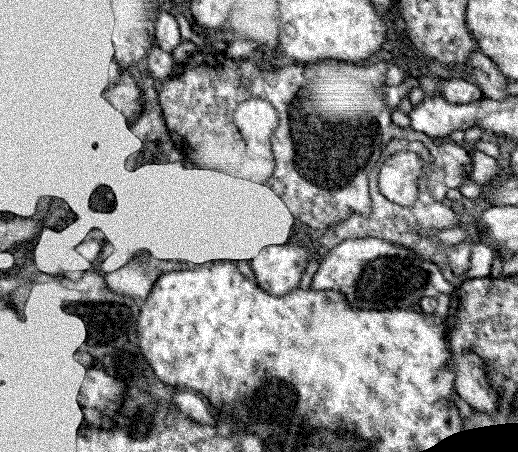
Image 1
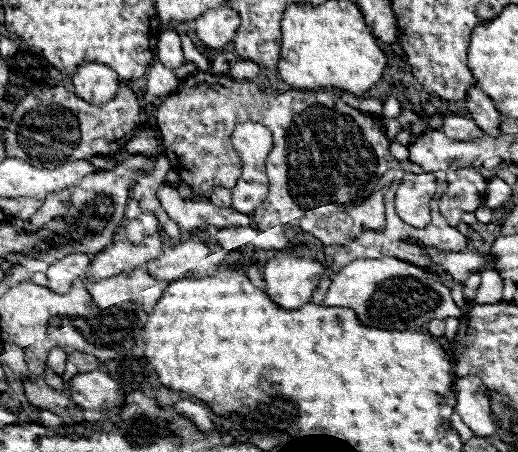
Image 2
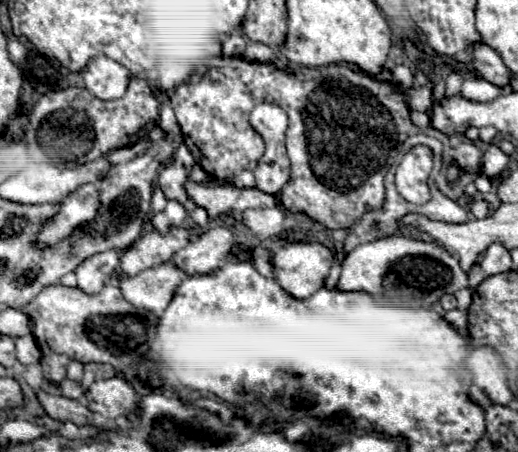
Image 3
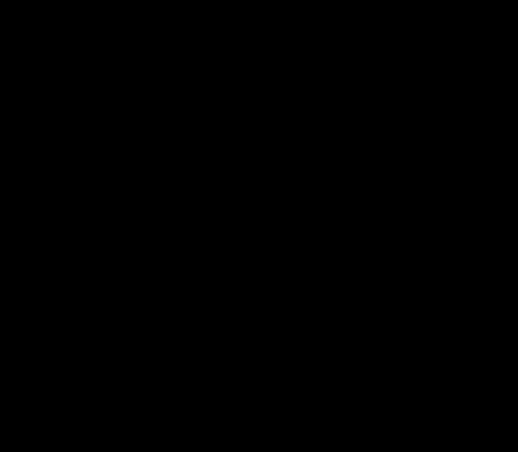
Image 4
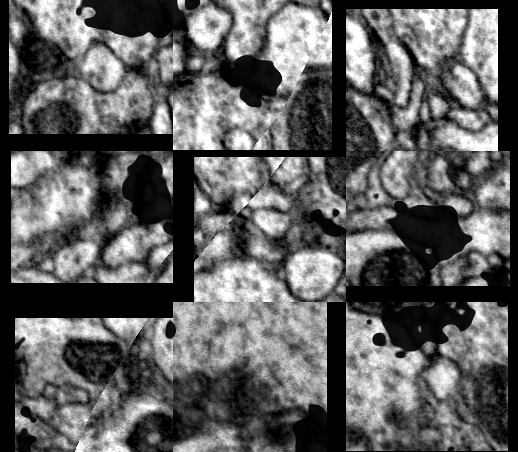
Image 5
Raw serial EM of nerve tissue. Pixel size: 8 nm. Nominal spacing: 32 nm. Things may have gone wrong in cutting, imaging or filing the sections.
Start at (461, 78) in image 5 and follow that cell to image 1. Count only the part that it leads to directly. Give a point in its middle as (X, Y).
(493, 84)

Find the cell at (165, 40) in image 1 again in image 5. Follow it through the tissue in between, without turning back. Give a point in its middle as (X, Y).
(173, 56)

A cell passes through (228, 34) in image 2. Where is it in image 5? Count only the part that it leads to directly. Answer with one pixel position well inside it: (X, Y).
(207, 27)

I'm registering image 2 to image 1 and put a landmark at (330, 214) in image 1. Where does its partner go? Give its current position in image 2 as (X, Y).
(345, 232)

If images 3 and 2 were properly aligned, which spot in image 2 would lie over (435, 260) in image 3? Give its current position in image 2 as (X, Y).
(426, 283)

